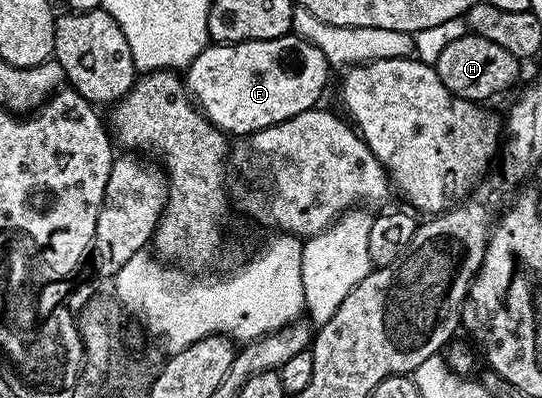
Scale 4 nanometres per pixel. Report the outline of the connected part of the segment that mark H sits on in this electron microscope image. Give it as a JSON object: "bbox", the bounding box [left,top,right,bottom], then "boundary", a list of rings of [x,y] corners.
{"bbox":[434,32,520,104],"boundary":[[[470,32],[446,44],[434,64],[437,76],[441,76],[441,84],[445,84],[449,92],[480,104],[486,103],[486,98],[509,89],[519,78],[519,66],[520,59],[515,58],[513,52],[501,48],[501,44],[493,44],[493,40],[485,40],[485,36]]]}

